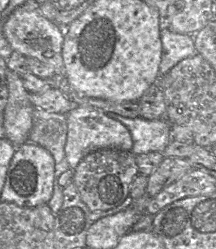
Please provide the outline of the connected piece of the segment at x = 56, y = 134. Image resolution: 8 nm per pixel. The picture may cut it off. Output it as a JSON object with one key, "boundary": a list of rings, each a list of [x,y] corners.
{"boundary":[[[41,108],[33,109],[33,127],[28,141],[47,149],[55,161],[53,195],[48,202],[51,211],[57,212],[58,200],[63,198],[63,188],[58,184],[60,175],[70,166],[65,154],[67,141],[67,117],[65,114],[52,113]]]}

